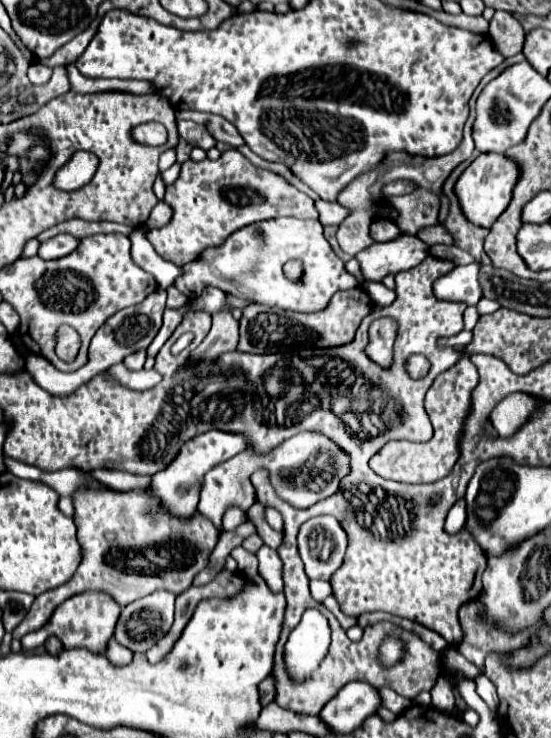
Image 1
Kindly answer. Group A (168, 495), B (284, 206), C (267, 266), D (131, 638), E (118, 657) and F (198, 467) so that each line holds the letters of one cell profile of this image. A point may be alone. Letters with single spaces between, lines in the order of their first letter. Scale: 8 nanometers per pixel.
A F
B
C
D
E

